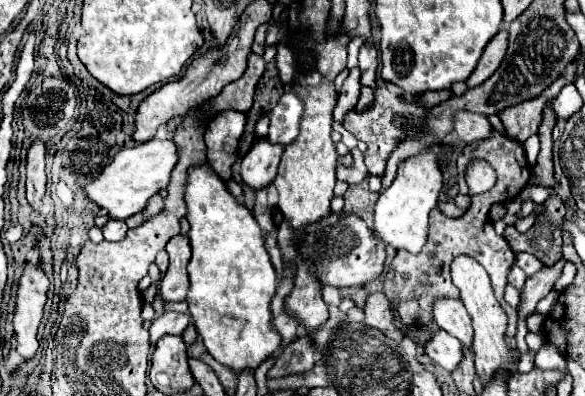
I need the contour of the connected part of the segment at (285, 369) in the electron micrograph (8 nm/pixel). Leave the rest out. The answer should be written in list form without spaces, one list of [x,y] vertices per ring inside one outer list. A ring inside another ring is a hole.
[[[305,336],[295,342],[291,342],[283,354],[275,360],[273,368],[267,372],[267,378],[281,378],[281,376],[291,376],[291,374],[301,374],[313,368],[313,362],[319,356],[315,354],[313,338]]]

